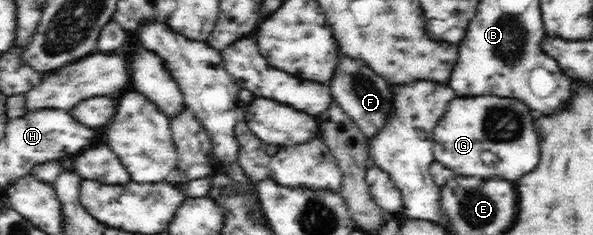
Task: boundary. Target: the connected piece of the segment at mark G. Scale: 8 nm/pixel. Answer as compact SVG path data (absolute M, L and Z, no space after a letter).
M457 96L453 98L437 127L434 127L434 158L458 176L481 177L484 180L501 178L514 182L520 176L532 172L540 160L540 138L532 128L530 112L529 106L514 98Z

